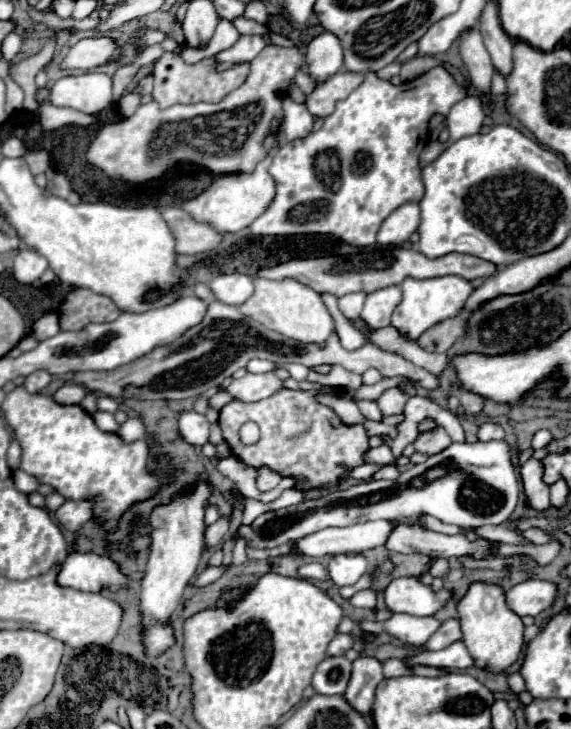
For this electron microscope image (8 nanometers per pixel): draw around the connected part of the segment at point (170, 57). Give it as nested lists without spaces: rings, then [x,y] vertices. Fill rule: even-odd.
[[[168,52],[162,58],[158,58],[156,68],[154,68],[154,90],[152,96],[154,100],[168,108],[174,104],[192,104],[192,102],[218,102],[220,98],[224,98],[224,94],[232,92],[236,86],[240,86],[244,82],[244,78],[248,76],[248,62],[244,66],[234,66],[232,70],[224,70],[224,72],[216,72],[212,70],[212,58],[206,58],[198,64],[186,64],[180,56]]]

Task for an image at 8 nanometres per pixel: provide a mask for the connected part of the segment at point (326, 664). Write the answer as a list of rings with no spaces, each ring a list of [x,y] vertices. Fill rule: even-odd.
[[[330,656],[318,664],[312,688],[316,694],[342,694],[352,672],[352,662],[344,656]]]

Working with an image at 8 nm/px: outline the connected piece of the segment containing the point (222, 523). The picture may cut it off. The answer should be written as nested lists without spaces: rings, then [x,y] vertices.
[[[220,518],[216,524],[208,526],[208,530],[206,530],[206,548],[220,546],[224,542],[224,536],[228,534],[228,530],[230,530],[230,524],[228,524],[226,518]]]

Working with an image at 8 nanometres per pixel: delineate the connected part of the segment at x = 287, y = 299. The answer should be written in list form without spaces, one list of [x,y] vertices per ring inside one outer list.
[[[254,278],[254,286],[256,286],[256,292],[252,294],[252,298],[240,306],[242,314],[248,314],[248,318],[292,340],[298,340],[304,344],[316,344],[320,348],[326,346],[326,340],[334,332],[334,320],[328,308],[324,306],[320,294],[316,294],[314,290],[308,290],[308,286],[300,282],[292,282],[290,278],[280,280],[280,282]]]

